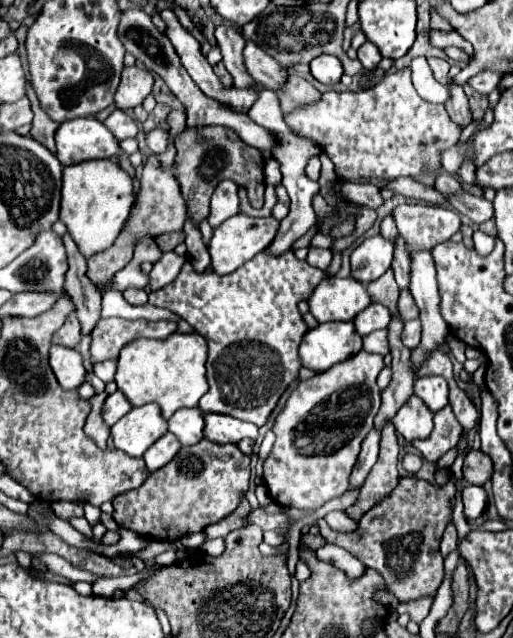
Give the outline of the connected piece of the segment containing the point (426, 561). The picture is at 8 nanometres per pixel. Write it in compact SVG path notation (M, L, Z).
M401 477L397 487L359 519L361 533L357 537L345 537L345 533L331 531L323 519L319 521L319 529L327 543L347 549L367 569L381 573L387 591L393 593L399 603L421 597L435 599L443 581L443 557L439 553L439 541L447 523L451 521L449 499L453 499L453 495L453 483L435 487L417 477Z

